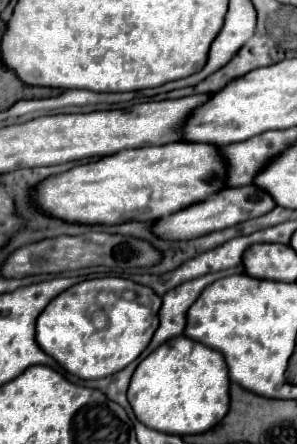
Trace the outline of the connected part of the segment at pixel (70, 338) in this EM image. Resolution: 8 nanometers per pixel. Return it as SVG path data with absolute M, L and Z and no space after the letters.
M102 277L82 281L54 297L40 313L36 321L36 343L68 373L80 379L104 379L122 371L148 347L158 329L160 305L162 299L150 287L130 279Z

